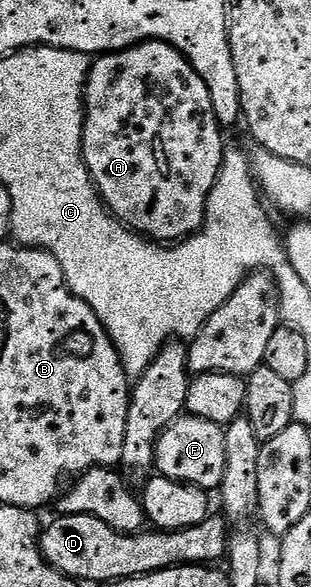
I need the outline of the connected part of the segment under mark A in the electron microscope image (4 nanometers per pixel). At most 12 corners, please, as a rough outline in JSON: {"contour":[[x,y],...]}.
{"contour":[[170,44],[91,62],[82,156],[169,245],[222,168],[204,77]]}

